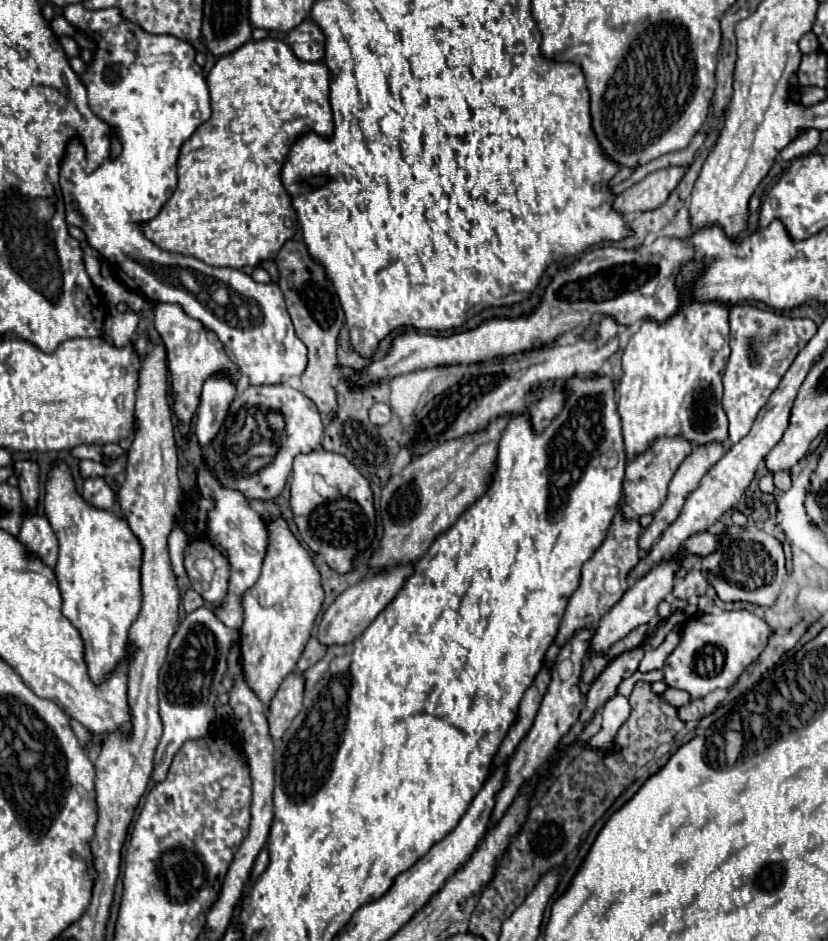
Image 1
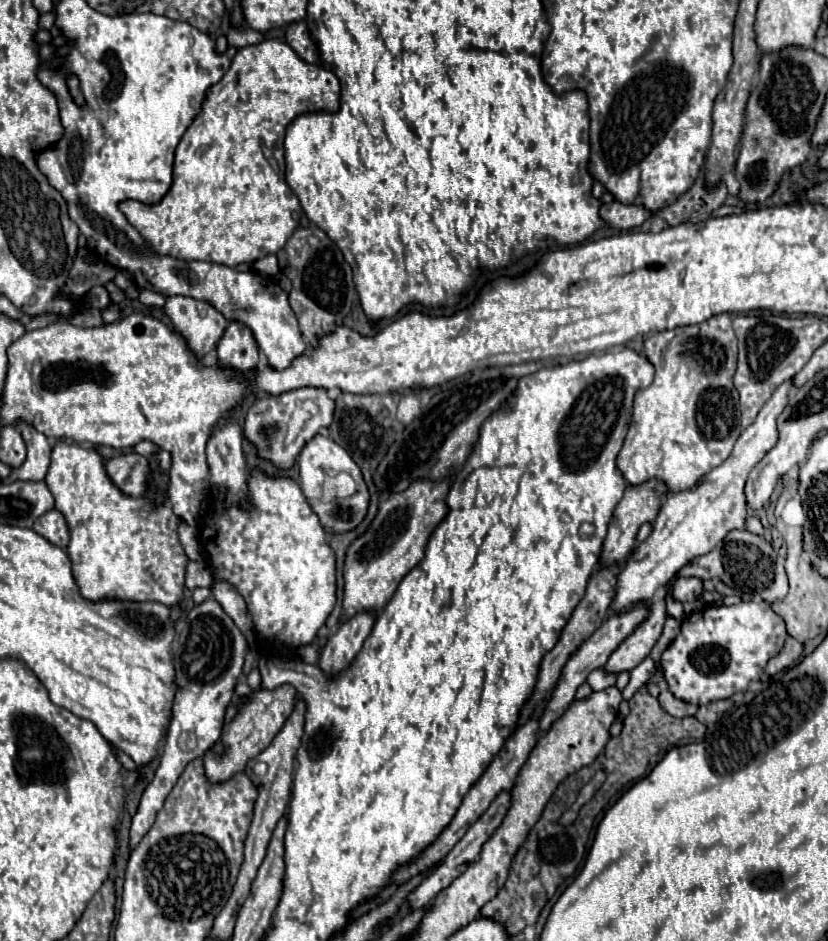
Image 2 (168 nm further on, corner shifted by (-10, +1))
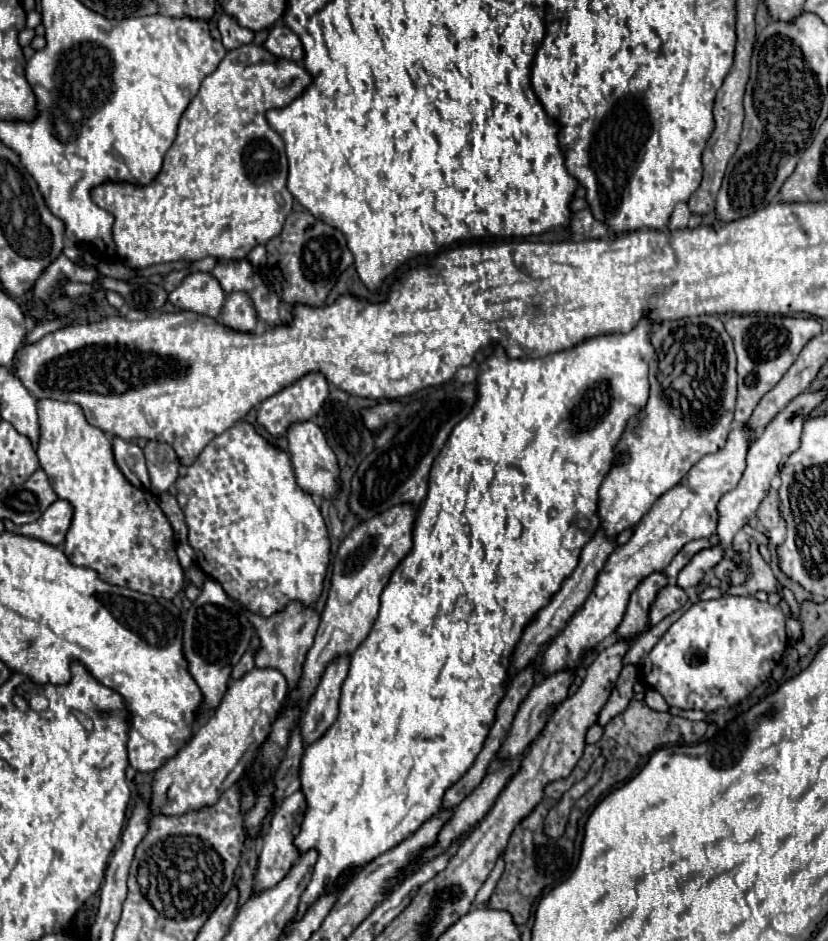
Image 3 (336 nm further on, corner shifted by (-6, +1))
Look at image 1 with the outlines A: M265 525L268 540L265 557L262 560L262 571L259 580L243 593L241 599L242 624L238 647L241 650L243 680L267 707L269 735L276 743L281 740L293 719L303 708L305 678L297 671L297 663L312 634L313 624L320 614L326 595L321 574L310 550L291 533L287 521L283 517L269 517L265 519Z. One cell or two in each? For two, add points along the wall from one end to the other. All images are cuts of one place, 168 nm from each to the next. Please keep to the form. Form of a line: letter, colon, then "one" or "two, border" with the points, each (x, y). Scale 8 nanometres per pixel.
A: two, border (296, 671), (291, 672), (280, 683), (269, 700), (267, 707)

